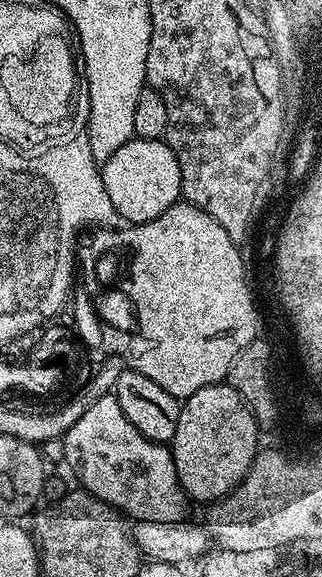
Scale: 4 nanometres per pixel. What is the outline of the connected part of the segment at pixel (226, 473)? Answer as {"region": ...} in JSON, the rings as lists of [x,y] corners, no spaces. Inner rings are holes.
{"region":[[[227,383],[202,387],[202,391],[194,391],[194,395],[183,398],[178,415],[178,431],[174,431],[174,439],[170,442],[174,467],[178,471],[180,485],[185,494],[196,501],[216,503],[227,497],[240,481],[247,475],[258,452],[256,445],[256,428],[258,422],[248,409],[248,404]]]}

